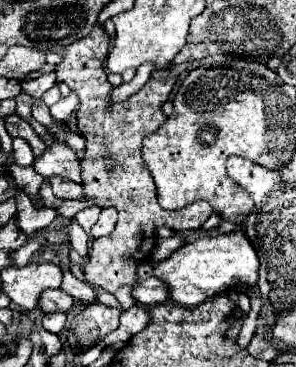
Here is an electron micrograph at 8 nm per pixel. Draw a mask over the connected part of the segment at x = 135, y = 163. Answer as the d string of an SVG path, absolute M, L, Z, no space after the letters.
M96 25L84 39L56 47L52 51L58 51L62 55L62 61L56 65L56 81L66 83L78 95L78 133L86 139L84 159L80 161L84 197L72 203L114 205L118 211L118 223L114 231L108 237L94 241L82 273L90 285L108 293L116 293L116 289L136 283L138 265L144 259L150 259L150 253L156 245L154 239L158 239L158 227L180 225L180 231L200 229L214 209L208 201L194 201L192 205L178 211L166 211L158 205L154 179L142 159L142 139L154 133L166 121L166 115L162 113L162 103L170 97L178 77L150 79L126 101L112 101L110 93L114 85L110 85L104 71L108 49L110 37L102 25Z

